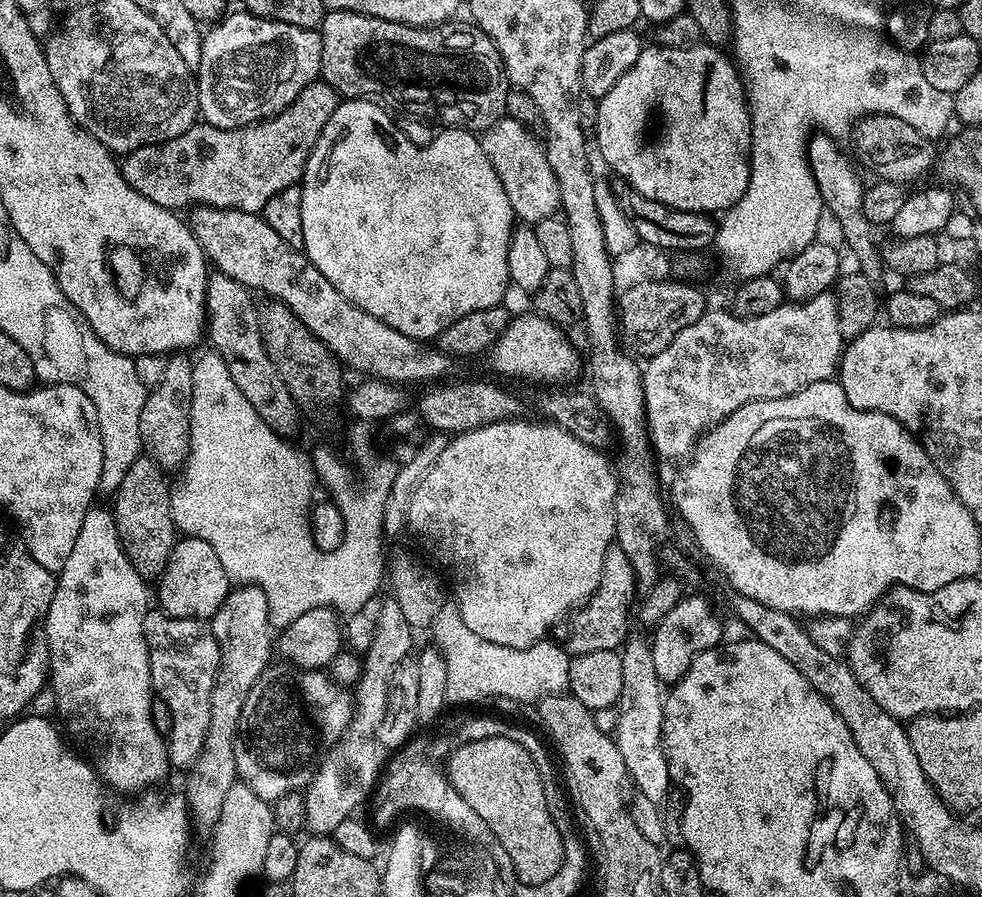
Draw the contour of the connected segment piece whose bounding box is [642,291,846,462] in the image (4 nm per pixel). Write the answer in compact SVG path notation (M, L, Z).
M831 291L809 300L779 304L770 314L759 318L738 318L731 310L704 311L698 322L686 326L666 350L643 365L648 439L655 455L664 460L687 461L700 437L734 414L734 410L750 402L786 398L814 382L833 379L845 347L846 341L838 326L836 297Z

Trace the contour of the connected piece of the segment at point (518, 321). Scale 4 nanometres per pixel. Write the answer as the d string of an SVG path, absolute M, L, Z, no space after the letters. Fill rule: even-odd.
M513 315L506 330L492 343L486 358L500 376L517 376L520 380L533 380L536 386L564 386L582 372L582 356L576 353L568 341L563 327L552 323L544 316Z

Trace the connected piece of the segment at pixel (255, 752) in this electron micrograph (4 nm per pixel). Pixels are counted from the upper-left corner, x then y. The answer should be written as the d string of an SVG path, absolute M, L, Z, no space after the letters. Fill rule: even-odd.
M287 662L273 663L257 678L256 685L247 695L242 706L241 725L234 742L234 762L237 777L258 798L277 802L287 792L303 789L320 766L320 761L329 748L344 737L352 721L354 696L345 685L332 679L327 671L314 668L300 668Z

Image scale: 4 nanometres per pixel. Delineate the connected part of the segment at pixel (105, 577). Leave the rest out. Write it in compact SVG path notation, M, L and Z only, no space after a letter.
M93 506L82 518L82 530L74 541L74 550L58 574L54 598L42 625L48 639L50 690L56 699L55 711L64 719L62 728L81 744L97 777L120 792L139 794L151 789L170 772L166 736L155 728L151 714L154 699L148 647L144 637L144 619L150 611L145 577L134 570L120 541L116 518L107 507Z

